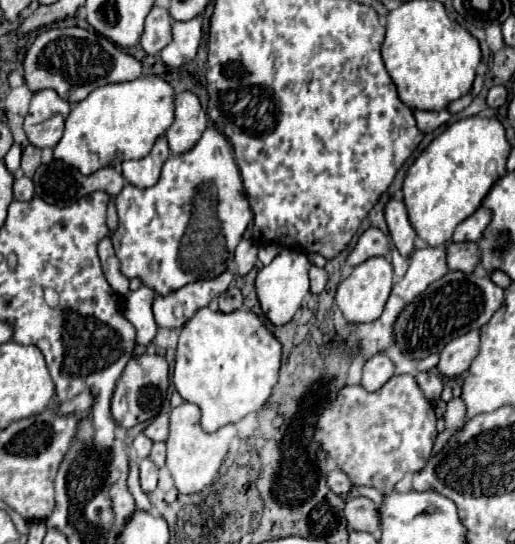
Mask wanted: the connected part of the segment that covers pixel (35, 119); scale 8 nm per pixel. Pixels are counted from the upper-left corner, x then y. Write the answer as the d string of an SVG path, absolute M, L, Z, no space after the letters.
M45 88L35 92L23 124L29 142L39 148L53 148L63 134L63 124L69 112L71 104L55 90Z

